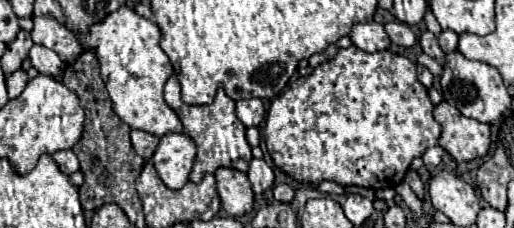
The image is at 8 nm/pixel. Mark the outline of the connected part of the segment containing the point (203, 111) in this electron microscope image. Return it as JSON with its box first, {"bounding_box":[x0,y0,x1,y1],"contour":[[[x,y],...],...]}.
{"bounding_box":[164,74,252,182],"contour":[[[172,74],[170,80],[166,82],[166,88],[164,88],[164,100],[178,114],[178,118],[180,118],[180,122],[184,126],[184,134],[190,136],[194,140],[196,148],[198,148],[196,162],[194,162],[192,174],[190,174],[192,182],[200,182],[204,174],[214,174],[222,166],[234,168],[234,170],[240,170],[240,172],[248,172],[248,164],[252,160],[252,148],[250,148],[250,144],[246,140],[244,124],[236,118],[234,100],[224,90],[218,90],[212,104],[190,106],[190,104],[182,102],[180,84],[176,80],[176,74]]]}

